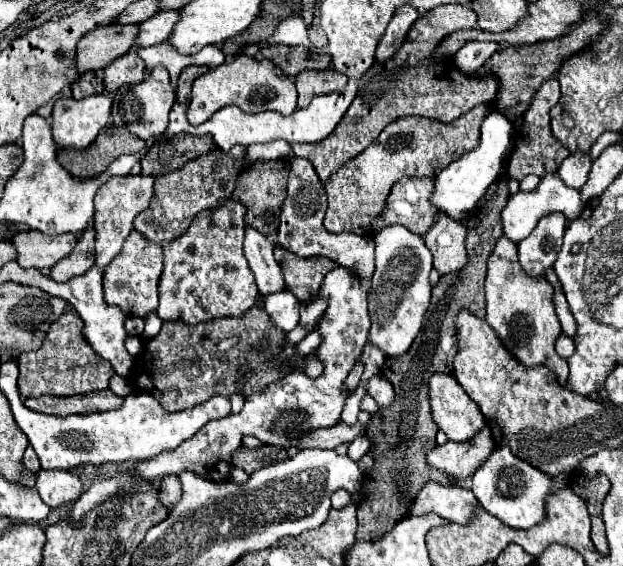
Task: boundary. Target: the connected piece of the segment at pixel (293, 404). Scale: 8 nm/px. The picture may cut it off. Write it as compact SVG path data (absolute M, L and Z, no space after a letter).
M346 266L332 268L318 290L320 298L328 300L328 308L322 314L322 320L318 324L318 332L322 336L322 344L314 350L314 356L324 364L324 374L320 378L308 378L302 368L294 368L288 372L282 380L272 382L270 386L262 388L256 394L250 394L244 408L238 414L230 414L226 418L208 422L194 438L186 440L182 446L162 452L146 462L136 462L132 468L118 472L110 478L96 478L86 490L78 502L70 508L68 520L80 522L94 506L106 502L108 498L116 496L118 492L130 492L134 488L134 482L154 482L156 478L162 478L164 474L180 474L182 470L192 470L194 474L202 478L210 478L214 482L228 480L230 476L230 456L232 452L242 444L242 436L250 434L256 436L262 444L274 444L284 450L296 448L300 438L304 434L310 434L318 428L336 426L342 418L342 410L346 400L352 396L350 390L344 388L344 380L350 374L352 366L362 356L362 348L368 342L368 330L370 330L370 312L368 312L368 292L362 286L362 280Z

